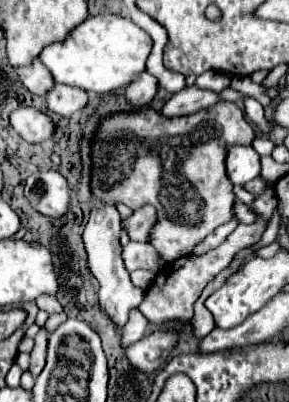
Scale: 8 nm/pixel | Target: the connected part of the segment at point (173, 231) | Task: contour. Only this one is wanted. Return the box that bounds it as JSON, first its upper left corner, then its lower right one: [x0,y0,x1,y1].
[93,100,257,262]

